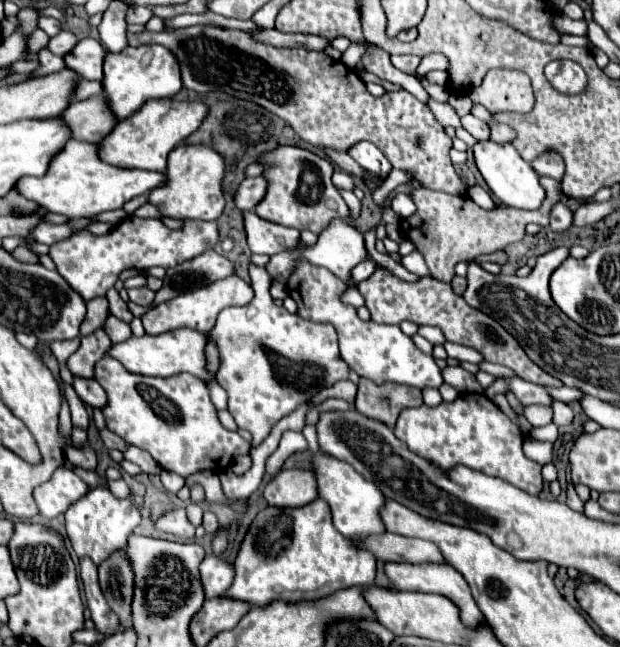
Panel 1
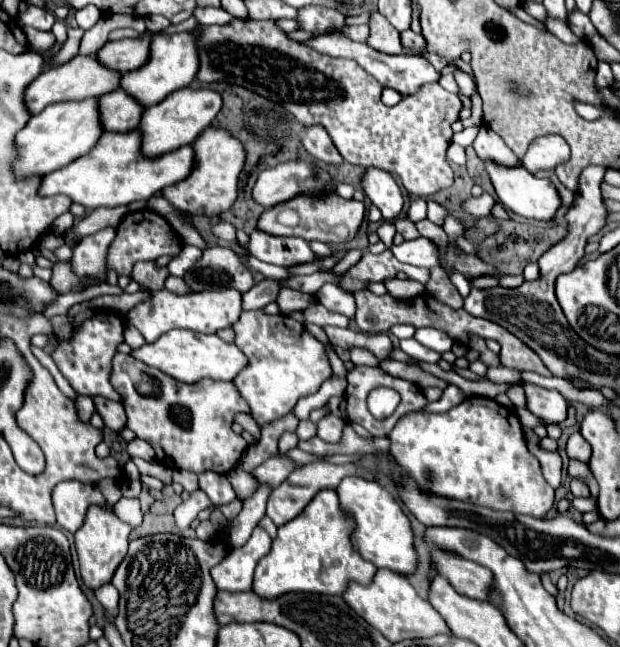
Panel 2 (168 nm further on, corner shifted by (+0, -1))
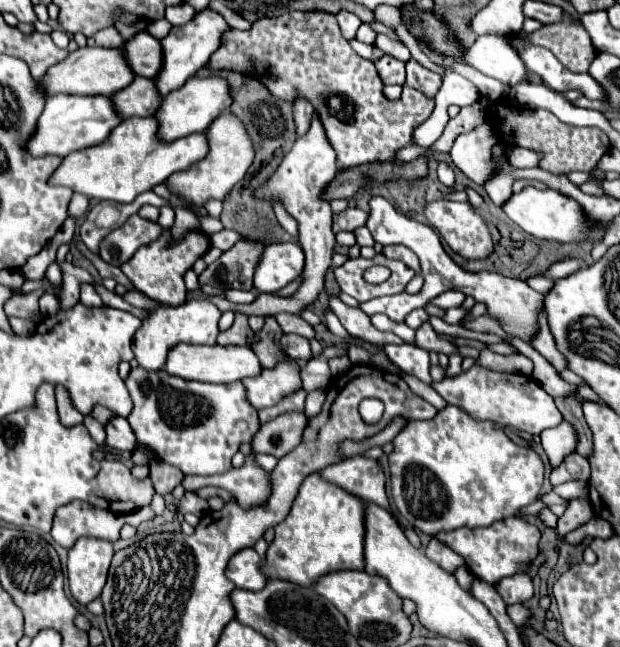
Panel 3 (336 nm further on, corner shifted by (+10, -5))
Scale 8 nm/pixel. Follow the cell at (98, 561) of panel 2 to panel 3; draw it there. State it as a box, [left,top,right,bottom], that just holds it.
[68,539,114,605]

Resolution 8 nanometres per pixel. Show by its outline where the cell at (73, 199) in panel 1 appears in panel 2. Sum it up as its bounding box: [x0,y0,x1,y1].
[38,131,194,211]

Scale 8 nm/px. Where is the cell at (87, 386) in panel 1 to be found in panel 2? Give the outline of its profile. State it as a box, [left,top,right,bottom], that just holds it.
[92,397,126,431]

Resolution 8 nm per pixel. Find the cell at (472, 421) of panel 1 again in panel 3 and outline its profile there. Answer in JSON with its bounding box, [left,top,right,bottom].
[388,405,544,535]

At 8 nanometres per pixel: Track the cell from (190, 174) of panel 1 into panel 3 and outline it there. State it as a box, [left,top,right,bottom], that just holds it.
[168,113,254,205]

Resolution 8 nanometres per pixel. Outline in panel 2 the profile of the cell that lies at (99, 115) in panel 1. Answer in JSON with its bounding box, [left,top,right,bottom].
[98,89,142,133]

